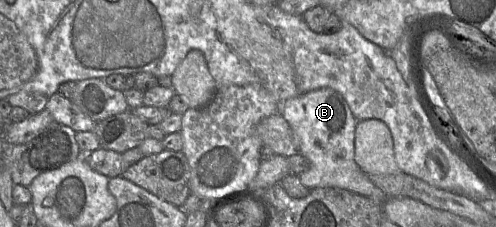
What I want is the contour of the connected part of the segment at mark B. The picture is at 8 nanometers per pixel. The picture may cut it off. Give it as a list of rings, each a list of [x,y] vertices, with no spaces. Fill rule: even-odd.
[[[324,87],[289,98],[278,105],[281,114],[290,125],[298,146],[298,152],[310,163],[307,171],[298,175],[301,183],[309,190],[334,187],[346,189],[368,197],[381,204],[387,197],[376,187],[354,159],[354,136],[356,119],[346,100],[336,90]]]

